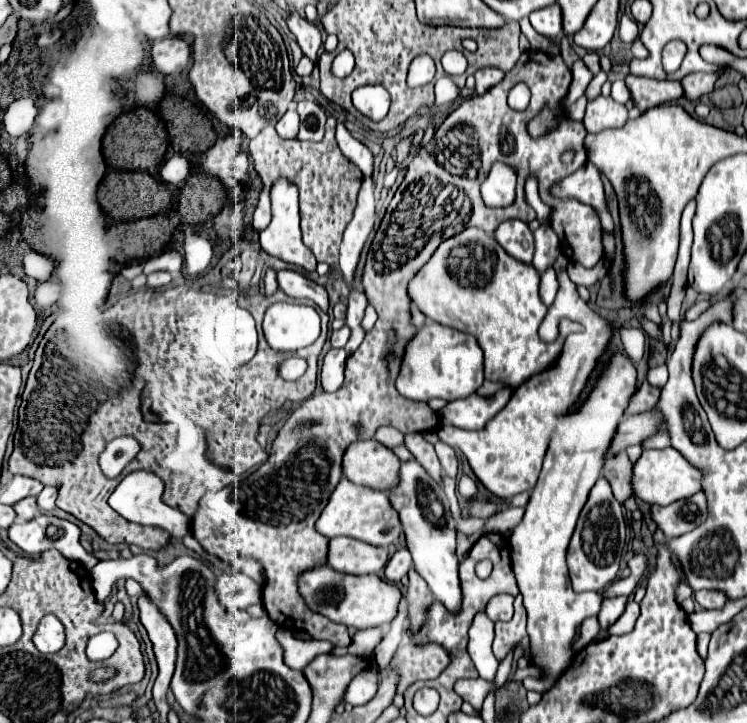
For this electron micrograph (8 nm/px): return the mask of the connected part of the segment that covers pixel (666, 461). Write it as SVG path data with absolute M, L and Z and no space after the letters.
M675 447L667 449L649 449L643 451L639 461L633 465L633 491L635 497L651 503L651 505L669 505L679 499L689 499L691 495L703 489L703 471L687 463Z

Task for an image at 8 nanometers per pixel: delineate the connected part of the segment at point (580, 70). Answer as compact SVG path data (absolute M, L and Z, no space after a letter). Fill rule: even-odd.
M581 59L575 61L571 73L573 73L573 81L571 81L571 87L569 87L567 97L563 99L563 107L573 105L573 103L575 103L575 101L585 93L587 85L589 85L591 79L593 79L593 73L587 69L587 65L585 65Z

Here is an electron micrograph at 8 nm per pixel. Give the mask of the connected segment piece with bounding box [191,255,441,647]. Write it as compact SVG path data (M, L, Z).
M367 255L367 263L363 271L363 287L365 287L365 295L369 303L377 309L379 319L375 327L365 335L359 349L347 357L343 387L335 393L321 393L321 395L313 395L305 399L279 431L277 439L273 441L269 459L245 479L235 481L217 493L203 495L203 499L199 501L199 509L193 517L193 525L191 525L193 535L211 555L219 559L231 559L229 553L231 549L235 549L237 555L249 555L263 563L265 575L267 575L267 581L263 587L263 607L267 609L269 617L277 625L287 627L287 629L307 631L313 639L327 639L337 647L347 647L351 643L349 629L345 625L331 623L331 619L327 619L325 615L319 615L317 611L311 611L303 603L297 583L299 583L299 575L303 575L305 571L327 565L329 539L315 531L315 523L323 507L327 505L331 491L335 491L337 483L343 477L343 451L349 443L373 439L375 431L383 425L391 425L399 429L401 433L425 433L425 431L435 431L435 423L437 427L441 425L439 415L435 413L435 409L429 407L429 403L407 399L399 395L399 391L395 391L395 379L399 375L403 351L407 349L407 343L411 341L411 337L415 337L417 333L417 327L411 323L411 297L407 295L407 285L415 275L417 271L375 271L375 255Z

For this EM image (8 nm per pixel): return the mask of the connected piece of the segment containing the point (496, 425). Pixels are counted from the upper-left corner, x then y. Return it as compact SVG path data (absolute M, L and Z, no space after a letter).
M563 271L559 275L559 293L555 303L548 309L545 321L539 327L539 336L546 342L552 342L558 337L559 322L563 317L577 321L583 325L581 333L571 333L565 339L563 353L557 359L553 369L545 369L539 375L533 375L523 385L519 385L503 411L499 411L485 429L481 431L465 431L453 425L441 425L437 435L443 443L457 447L467 457L475 477L483 485L535 485L545 451L549 447L551 435L555 431L557 419L567 415L575 403L579 401L589 375L597 367L599 357L607 351L615 325L609 319L603 319L588 304L581 299L577 286L573 285Z

